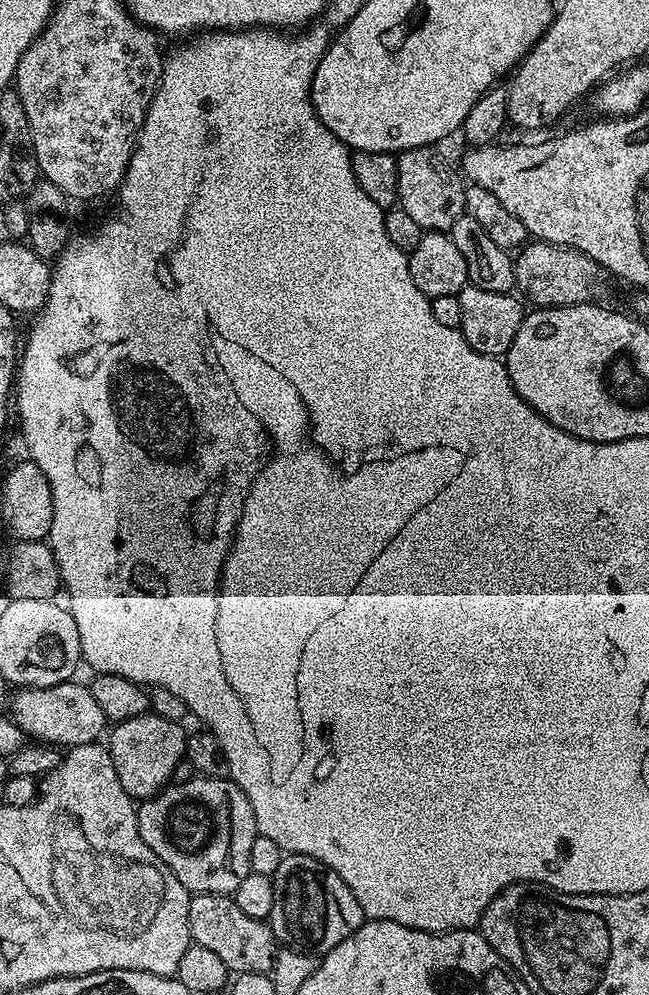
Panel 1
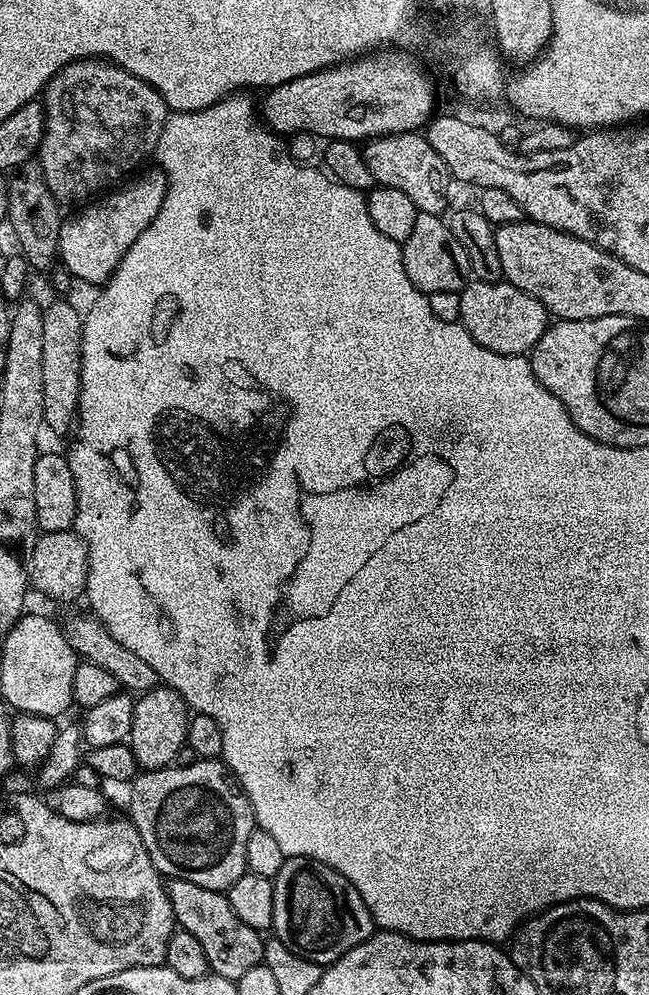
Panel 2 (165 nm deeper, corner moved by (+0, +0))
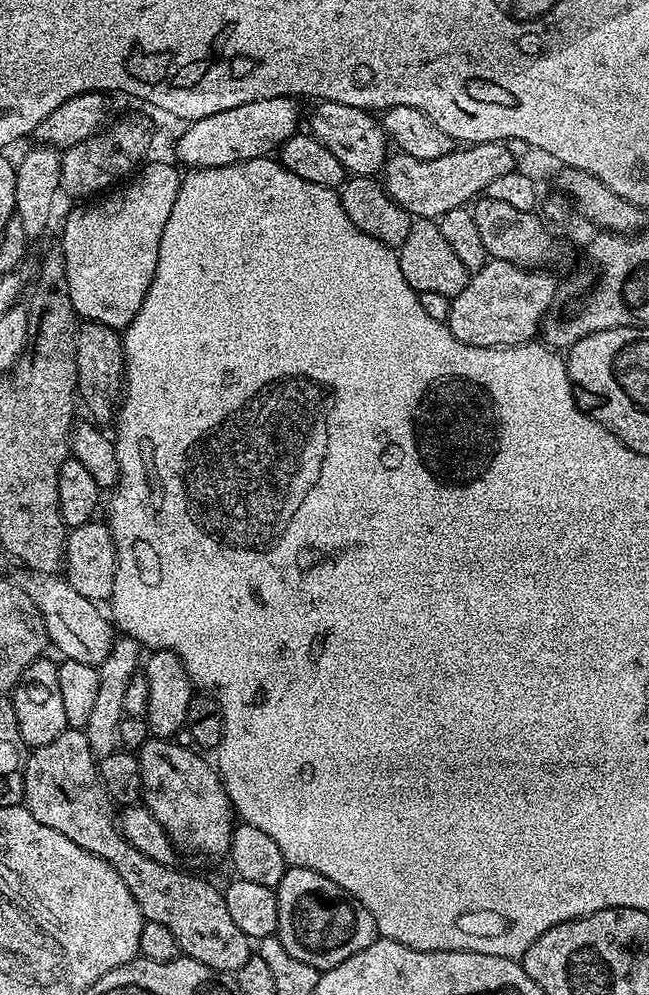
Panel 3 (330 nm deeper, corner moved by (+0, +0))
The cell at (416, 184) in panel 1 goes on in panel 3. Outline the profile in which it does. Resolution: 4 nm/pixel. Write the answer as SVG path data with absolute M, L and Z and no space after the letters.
M321 100L315 106L317 108L313 110L312 117L306 120L306 128L311 136L318 138L318 142L322 142L322 146L326 146L326 150L330 150L338 162L342 162L345 173L376 176L383 169L390 152L390 141L384 133L383 123L377 117L375 120L371 111L358 106L342 106L342 102L329 100Z

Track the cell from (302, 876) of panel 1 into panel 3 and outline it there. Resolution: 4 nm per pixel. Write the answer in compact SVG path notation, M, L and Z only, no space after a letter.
M288 867L275 890L278 898L276 930L282 946L286 946L292 957L306 962L306 966L314 966L317 970L333 968L338 962L346 962L350 954L366 950L366 946L378 939L370 910L342 890L342 886L314 870Z

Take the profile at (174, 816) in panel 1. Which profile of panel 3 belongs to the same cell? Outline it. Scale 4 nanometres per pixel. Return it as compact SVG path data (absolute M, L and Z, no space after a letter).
M148 738L141 748L138 748L140 757L140 791L144 807L158 818L162 830L176 847L177 853L189 852L192 856L221 856L227 857L228 847L232 841L234 827L234 809L232 800L220 779L220 773L211 763L208 764L202 757L196 756L192 760L192 752L168 738Z

